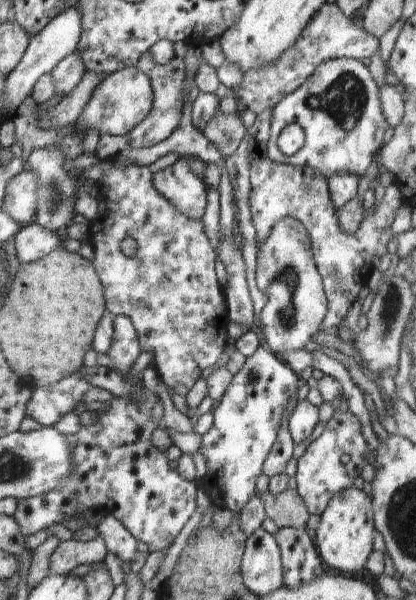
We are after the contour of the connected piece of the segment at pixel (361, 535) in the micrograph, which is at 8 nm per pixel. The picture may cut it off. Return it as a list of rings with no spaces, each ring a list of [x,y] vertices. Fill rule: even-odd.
[[[348,487],[330,499],[320,515],[318,529],[313,532],[320,558],[332,570],[356,574],[365,568],[374,548],[373,504],[367,489]]]

